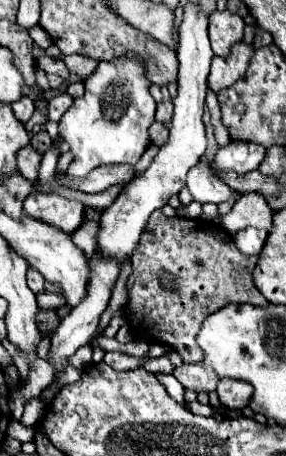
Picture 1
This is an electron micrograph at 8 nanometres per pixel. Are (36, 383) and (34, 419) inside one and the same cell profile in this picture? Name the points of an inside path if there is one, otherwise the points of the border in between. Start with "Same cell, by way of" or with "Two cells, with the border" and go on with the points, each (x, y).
Two cells, with the border (20, 421), (21, 417), (23, 416), (24, 406), (31, 399), (40, 397)

